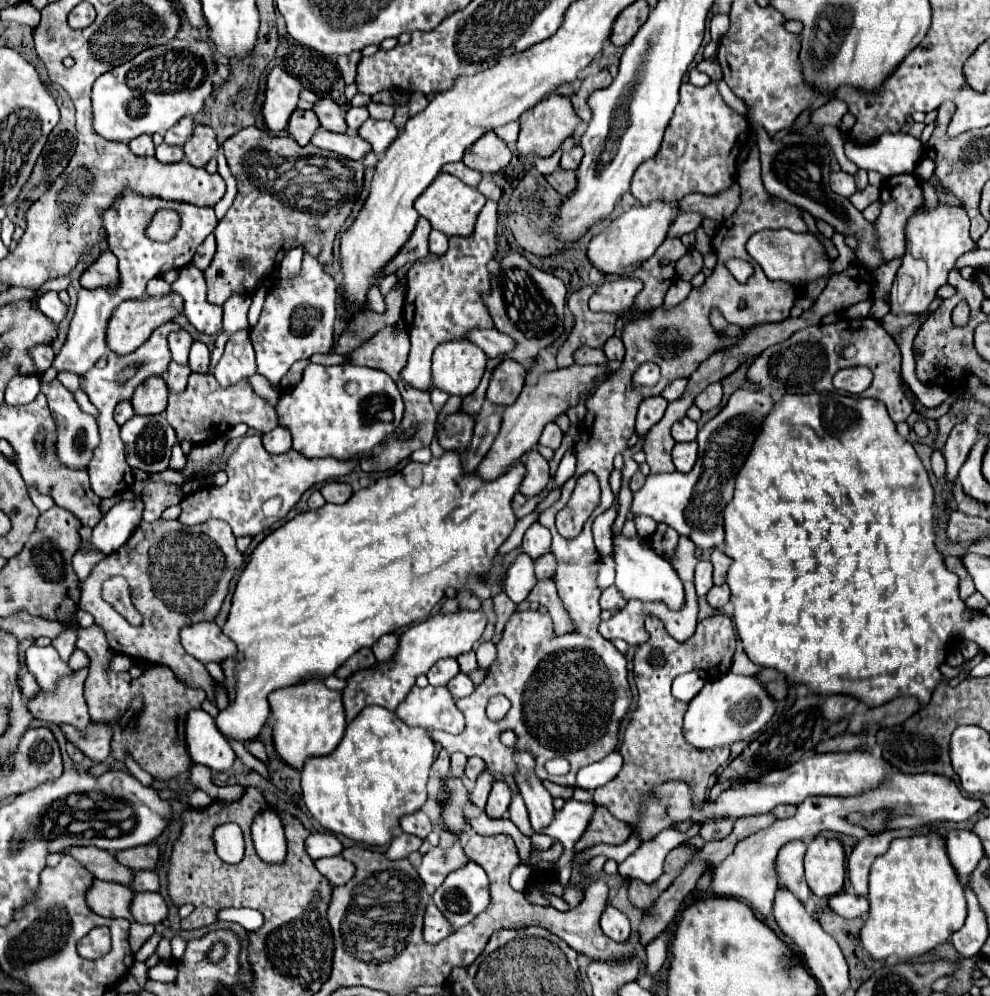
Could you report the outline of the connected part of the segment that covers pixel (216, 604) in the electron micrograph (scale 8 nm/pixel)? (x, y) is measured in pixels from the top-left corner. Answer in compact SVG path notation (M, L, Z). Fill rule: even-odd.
M141 520L131 538L113 554L101 558L91 570L81 590L79 608L93 614L95 624L107 634L113 652L125 654L139 662L165 664L175 676L185 680L187 686L203 688L207 698L215 702L213 678L205 666L189 656L181 642L179 632L187 624L199 620L215 620L227 592L229 582L243 564L243 554L235 546L231 526L221 520L209 520L197 526L185 526L179 520ZM111 576L125 576L131 588L131 602L143 614L141 626L131 626L119 612L101 598L101 584Z

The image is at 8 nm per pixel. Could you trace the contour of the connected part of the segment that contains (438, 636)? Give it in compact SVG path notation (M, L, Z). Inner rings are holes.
M457 610L451 614L437 612L435 616L429 616L421 624L413 624L399 642L397 654L383 664L377 664L375 668L361 670L349 678L347 688L343 690L343 704L347 722L351 722L365 706L377 704L387 710L395 710L407 692L415 686L415 678L423 672L429 672L429 668L441 660L441 658L457 658L459 654L465 654L473 648L473 644L481 638L487 624L487 616L483 610Z

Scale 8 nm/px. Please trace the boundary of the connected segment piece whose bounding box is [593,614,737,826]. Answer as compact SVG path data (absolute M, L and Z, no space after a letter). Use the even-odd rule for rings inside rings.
M649 614L645 618L645 630L649 632L649 640L637 646L633 654L633 676L637 684L637 710L631 716L629 726L625 728L623 742L619 746L619 754L623 756L621 772L601 788L595 788L593 796L599 806L605 806L617 820L625 824L633 824L639 818L639 804L647 798L647 788L655 784L663 784L667 780L683 780L691 784L691 790L699 800L703 800L707 792L709 776L729 760L731 748L693 748L683 738L683 714L688 704L673 698L671 682L685 672L697 672L703 680L715 680L729 672L731 658L735 654L737 632L733 628L731 618L725 614L717 614L705 618L697 624L695 634L685 640L673 640L663 622Z

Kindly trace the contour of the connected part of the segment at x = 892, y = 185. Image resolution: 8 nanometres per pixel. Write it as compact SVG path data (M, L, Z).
M899 174L899 176L891 176L883 182L881 186L881 214L875 222L875 234L877 234L877 250L881 252L881 258L885 262L901 258L905 252L905 236L903 236L903 224L907 222L907 216L911 216L911 212L921 204L923 200L923 192L921 186L917 182L915 176L911 174Z

